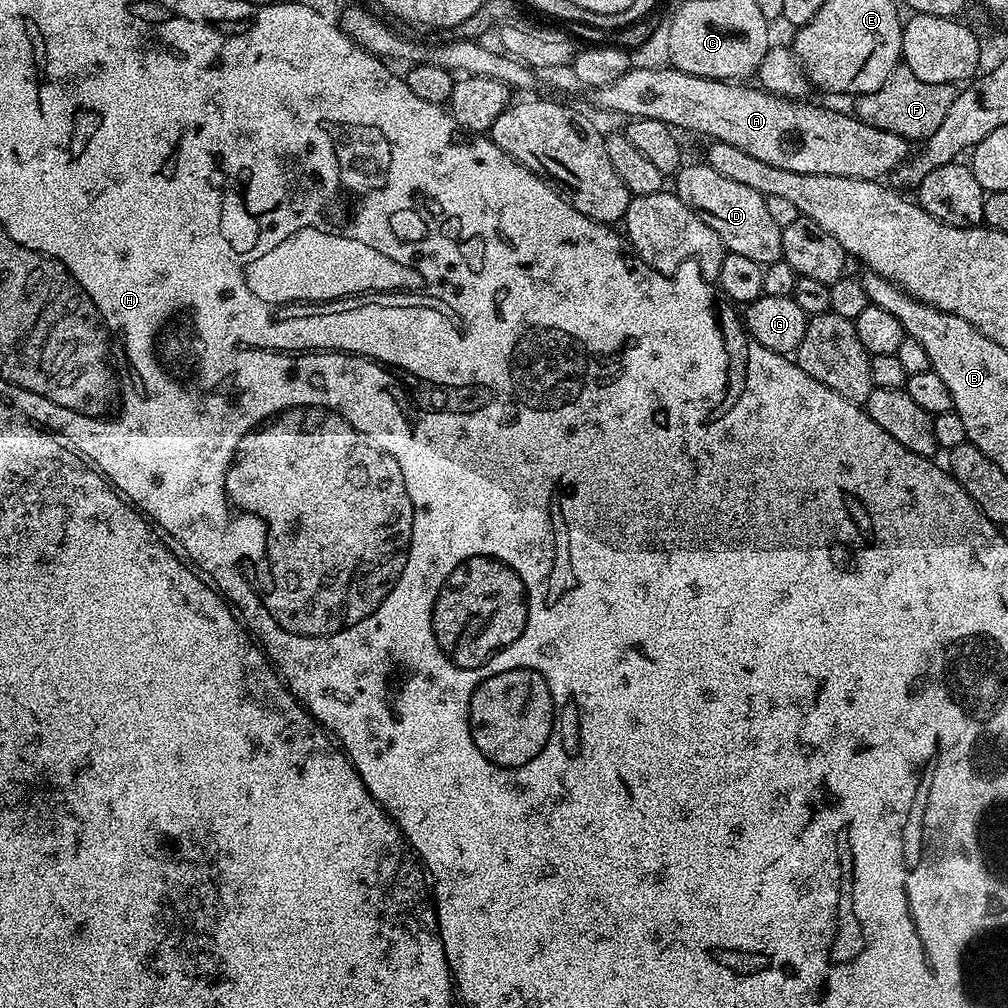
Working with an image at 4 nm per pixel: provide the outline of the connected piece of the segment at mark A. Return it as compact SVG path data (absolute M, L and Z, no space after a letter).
M632 66L614 82L595 89L594 96L597 106L608 112L621 112L624 118L654 118L673 130L681 128L684 132L697 132L700 136L709 136L709 141L738 146L738 150L746 150L750 158L758 158L758 162L766 162L770 166L778 166L778 170L790 170L794 174L841 176L880 182L891 177L892 171L909 159L909 141L898 134L890 134L888 130L878 130L854 114L848 113L847 116L832 108L815 108L812 104L803 104L803 99L777 96L775 92L765 92L759 86L747 88L746 85L744 82L702 78L671 66Z

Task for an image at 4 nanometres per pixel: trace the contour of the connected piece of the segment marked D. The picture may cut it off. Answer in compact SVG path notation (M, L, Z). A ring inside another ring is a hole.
M706 162L685 163L675 173L675 180L674 191L677 198L707 219L708 225L714 230L714 234L718 234L727 251L742 254L761 266L781 259L781 229L766 211L766 197L761 192L750 186L742 186L742 182L734 182L734 178L718 174L718 170L714 170Z

